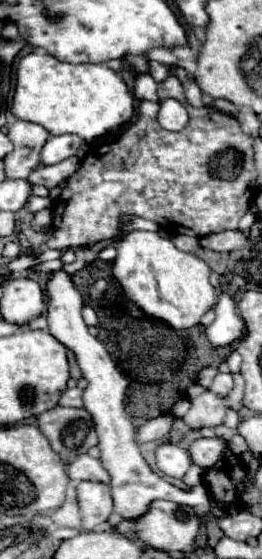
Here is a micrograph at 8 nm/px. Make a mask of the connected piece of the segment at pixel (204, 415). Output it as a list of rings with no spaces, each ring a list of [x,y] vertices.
[[[236,372],[234,374],[234,390],[230,392],[230,396],[220,398],[220,396],[212,394],[210,390],[206,390],[204,394],[200,394],[198,398],[192,400],[190,410],[186,412],[186,416],[182,416],[184,424],[192,430],[198,430],[204,426],[210,426],[210,428],[220,426],[228,406],[234,410],[242,408],[242,392],[244,392],[244,380],[240,376],[240,372]]]

